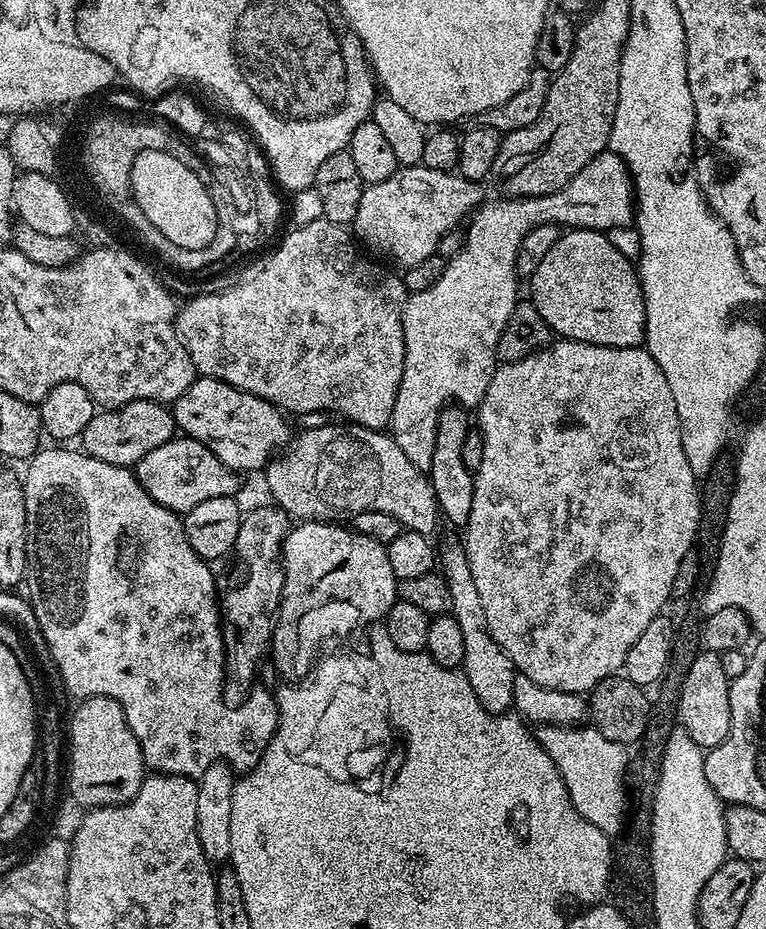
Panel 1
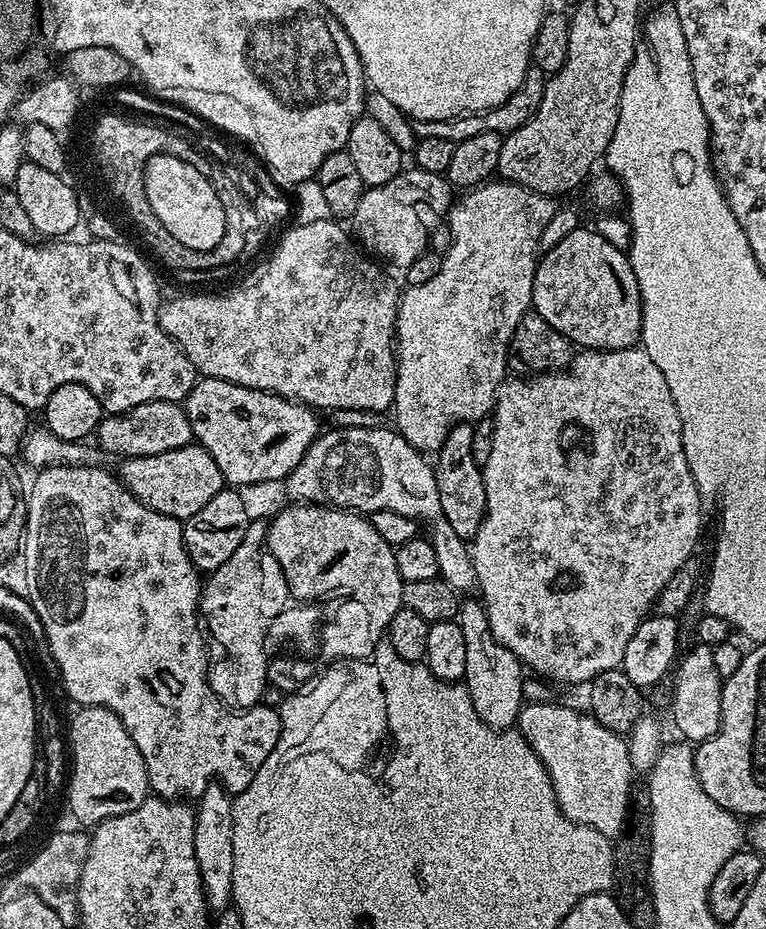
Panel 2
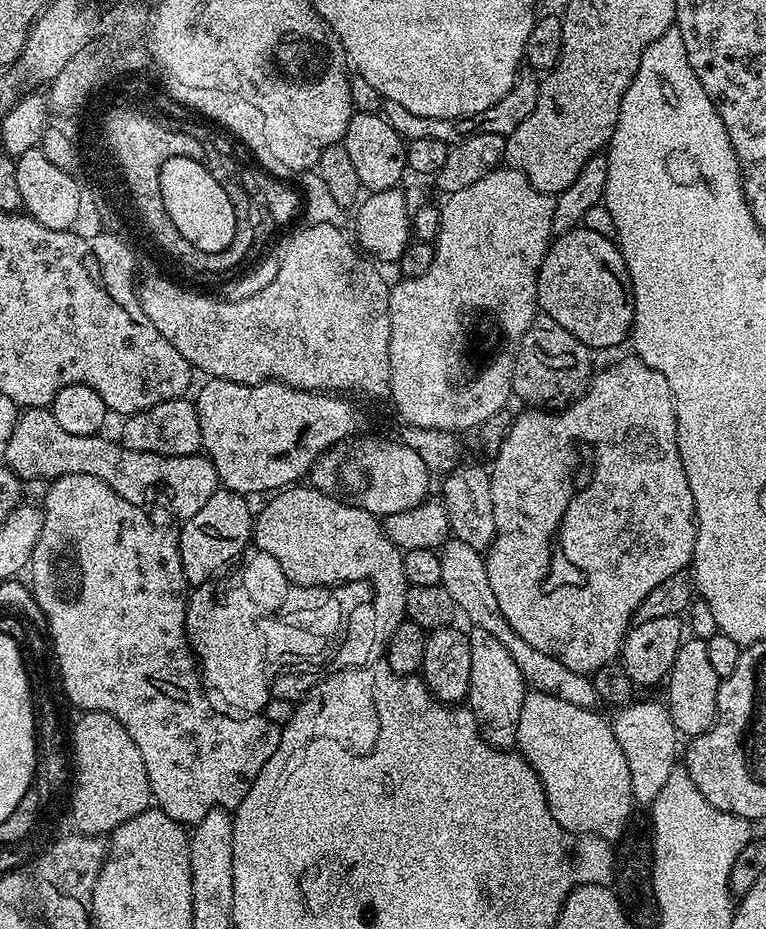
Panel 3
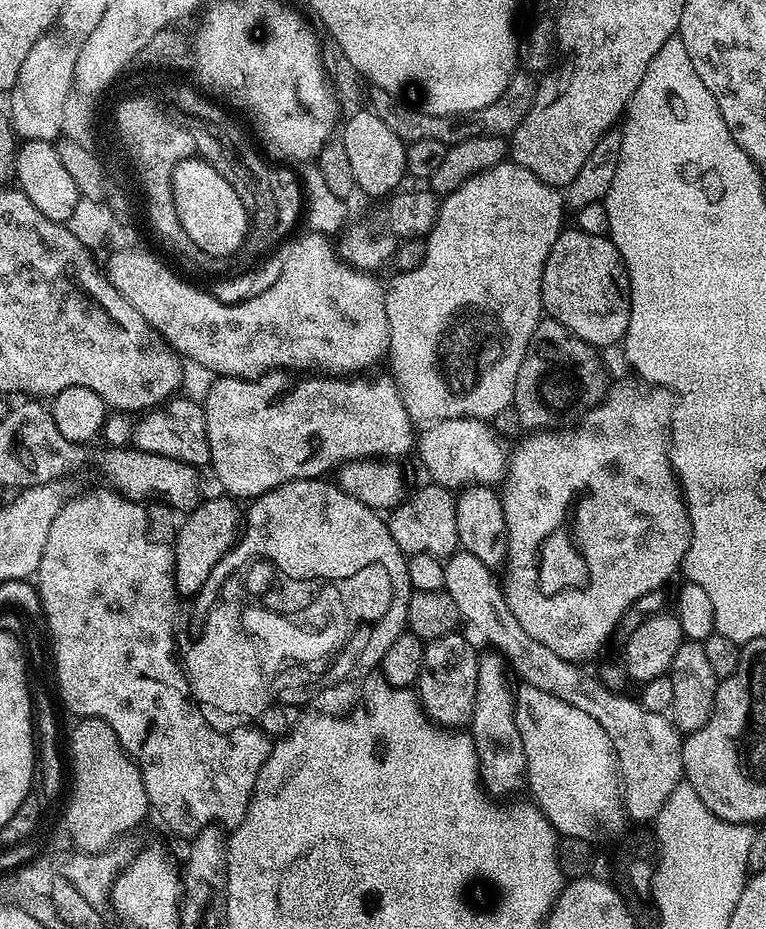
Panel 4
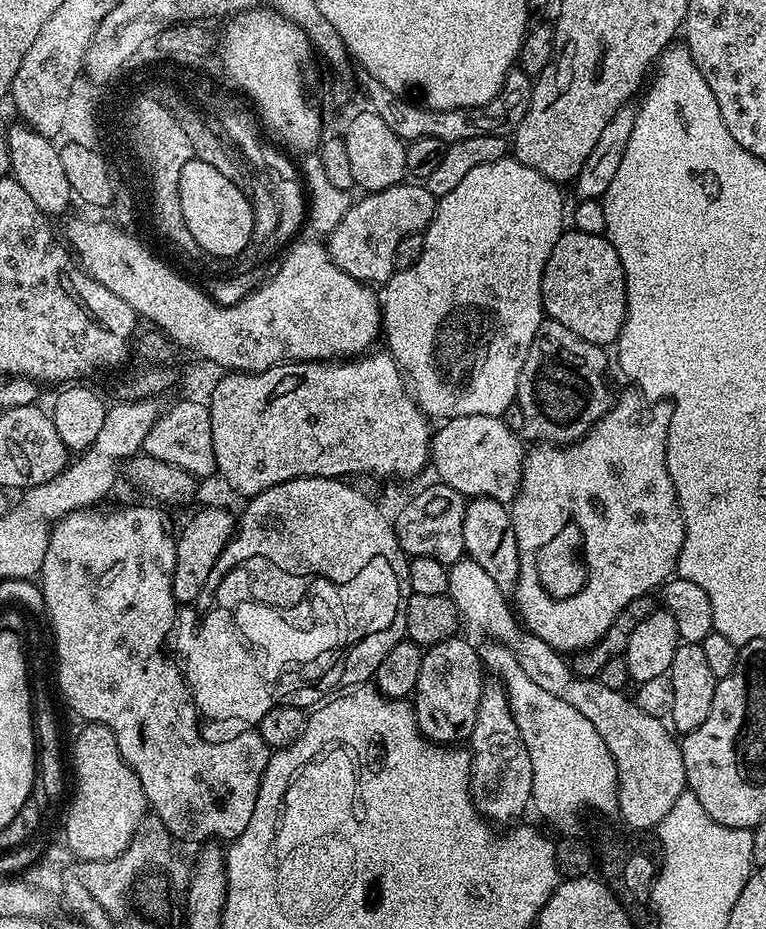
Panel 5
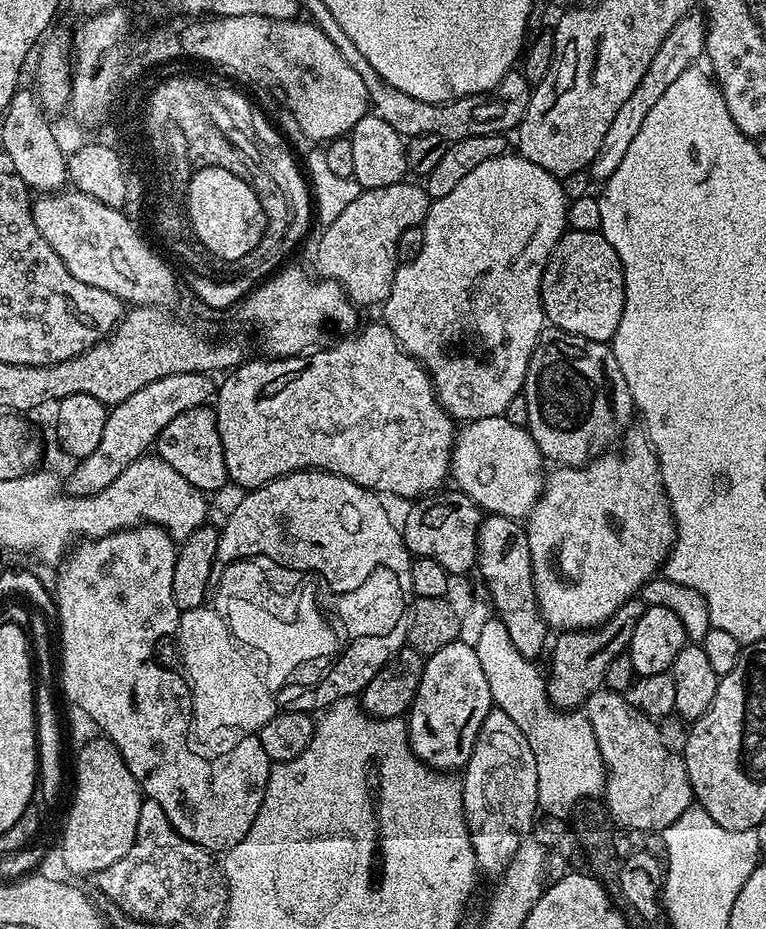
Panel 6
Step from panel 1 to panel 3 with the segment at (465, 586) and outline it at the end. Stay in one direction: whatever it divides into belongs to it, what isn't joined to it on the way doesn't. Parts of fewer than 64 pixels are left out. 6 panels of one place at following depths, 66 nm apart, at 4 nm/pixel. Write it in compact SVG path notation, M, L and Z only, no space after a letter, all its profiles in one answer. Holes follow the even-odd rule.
M473 627L468 632L470 642L470 690L467 707L472 709L474 718L480 727L485 742L493 748L508 750L516 744L518 720L522 713L526 685L522 678L522 670L518 670L518 662L510 658L510 650L494 638L494 634L486 634L486 630Z

